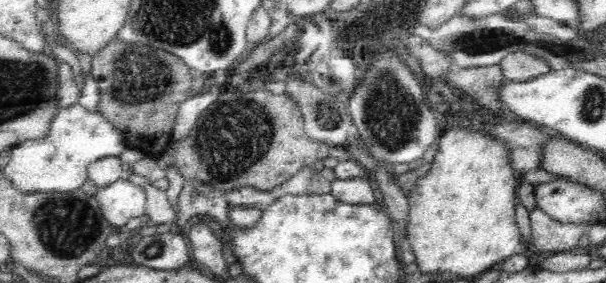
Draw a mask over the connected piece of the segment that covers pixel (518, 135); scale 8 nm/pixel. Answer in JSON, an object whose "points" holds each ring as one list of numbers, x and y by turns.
{"points":[[527,121,496,124,488,132,509,146,509,160,517,175,541,169,541,145,554,135]]}

